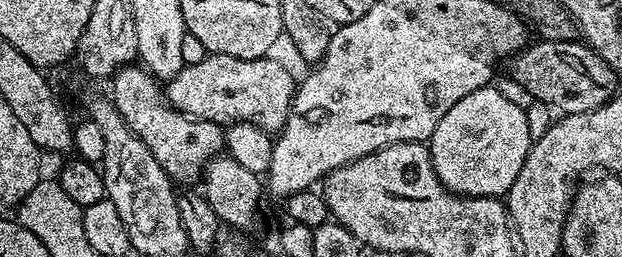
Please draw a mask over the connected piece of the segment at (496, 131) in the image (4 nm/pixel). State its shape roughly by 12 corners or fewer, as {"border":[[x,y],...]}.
{"border":[[495,87],[464,95],[428,142],[446,189],[501,198],[532,144]]}

